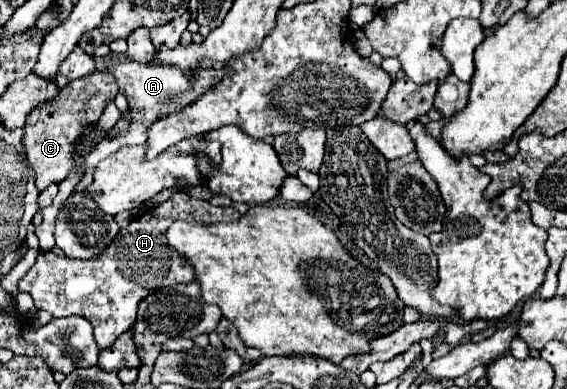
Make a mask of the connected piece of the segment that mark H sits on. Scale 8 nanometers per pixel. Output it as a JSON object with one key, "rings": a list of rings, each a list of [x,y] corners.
{"rings":[[[186,192],[172,194],[166,202],[142,212],[132,218],[128,228],[120,230],[116,242],[112,242],[100,256],[88,260],[72,260],[42,252],[30,272],[18,282],[18,288],[30,292],[38,310],[46,310],[52,316],[76,314],[86,318],[94,326],[94,338],[100,348],[112,346],[112,342],[136,320],[136,308],[142,298],[152,290],[194,280],[192,266],[166,242],[166,230],[174,220],[212,224],[212,222],[234,222],[240,214],[228,206],[212,206],[206,200],[188,196]]]}

